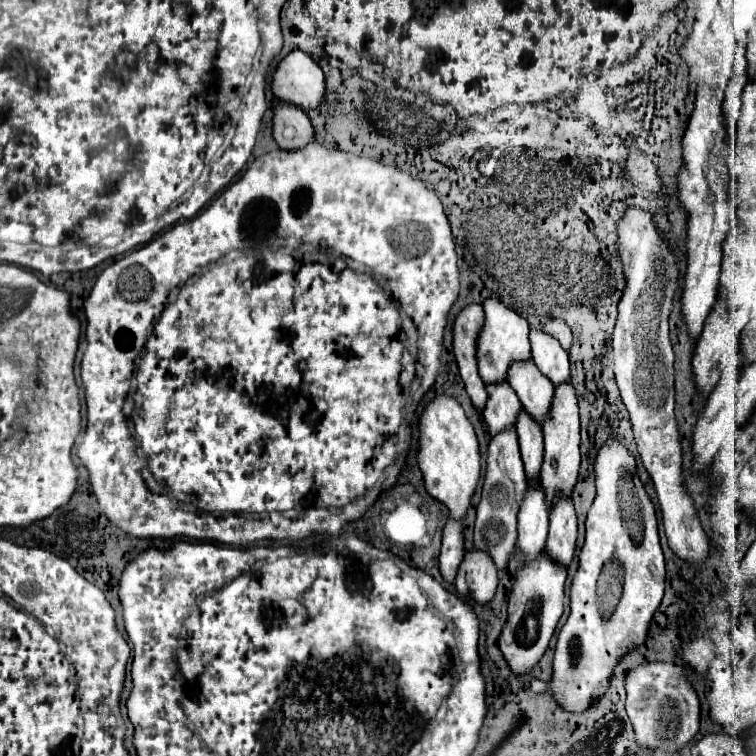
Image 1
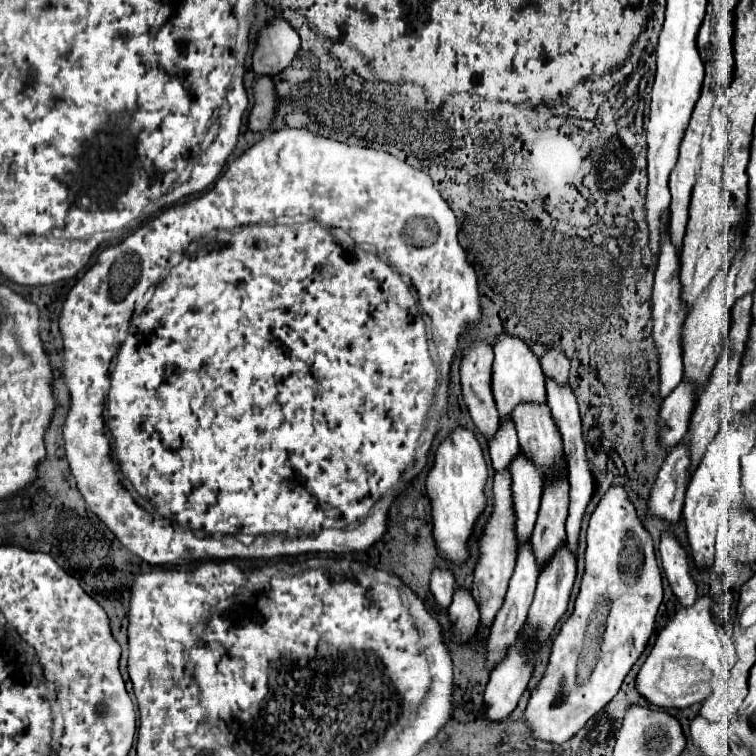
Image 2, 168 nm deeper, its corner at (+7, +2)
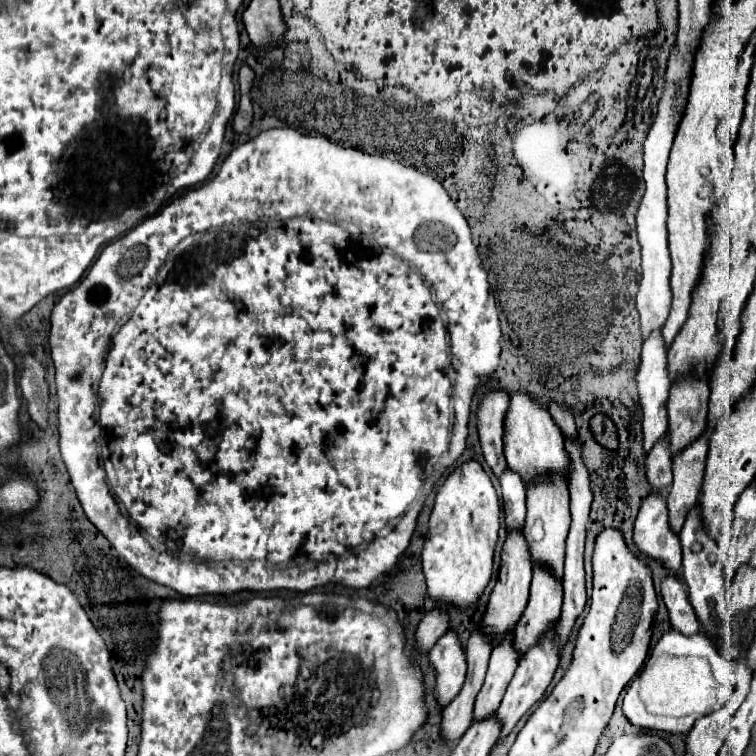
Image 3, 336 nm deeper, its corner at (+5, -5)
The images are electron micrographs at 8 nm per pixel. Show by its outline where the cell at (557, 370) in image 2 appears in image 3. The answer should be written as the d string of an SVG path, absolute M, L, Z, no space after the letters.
M551 404L549 406L549 412L555 420L555 424L559 426L559 430L567 436L567 438L577 438L577 430L575 430L575 422L573 422L573 414L567 412L565 408L561 408L559 404Z

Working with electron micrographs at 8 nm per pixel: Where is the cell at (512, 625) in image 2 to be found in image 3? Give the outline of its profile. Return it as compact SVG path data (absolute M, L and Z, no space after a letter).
M513 632L503 638L503 644L499 648L493 648L493 654L489 660L489 670L485 676L485 684L475 700L475 712L473 712L475 722L487 720L489 716L495 716L495 712L503 700L503 692L505 692L505 688L517 668L511 636L513 636Z

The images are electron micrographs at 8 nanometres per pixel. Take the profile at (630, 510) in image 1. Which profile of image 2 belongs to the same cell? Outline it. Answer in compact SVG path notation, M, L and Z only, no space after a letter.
M611 485L607 493L597 503L589 527L587 527L587 549L585 549L585 573L581 579L581 589L575 599L575 607L571 617L561 625L559 635L551 645L549 665L543 673L543 679L531 691L529 705L525 709L525 719L533 731L533 737L565 743L573 737L597 711L601 711L619 691L625 675L631 665L643 653L655 623L657 609L661 605L663 589L661 589L661 571L655 559L653 539L643 527L629 495L623 487Z

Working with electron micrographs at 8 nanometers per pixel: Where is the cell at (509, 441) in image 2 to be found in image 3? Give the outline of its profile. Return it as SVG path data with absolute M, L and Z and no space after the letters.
M507 468L507 472L499 478L501 482L501 500L505 510L507 532L523 530L525 526L525 488L519 476Z

